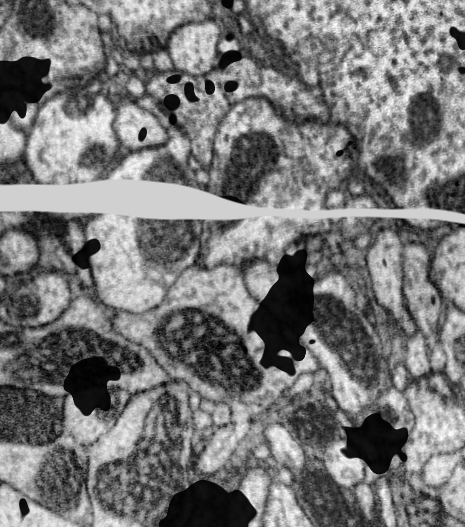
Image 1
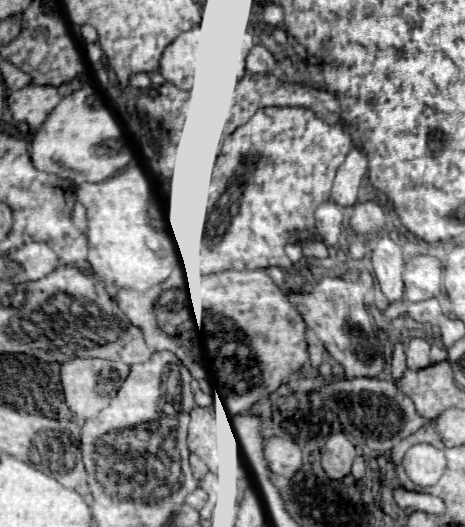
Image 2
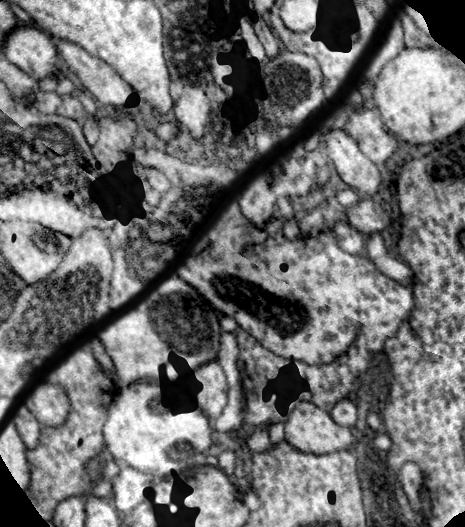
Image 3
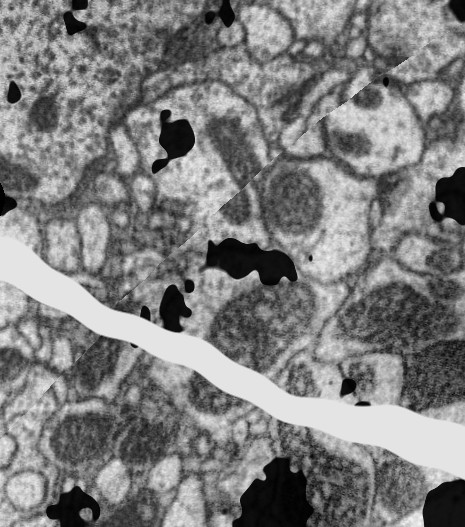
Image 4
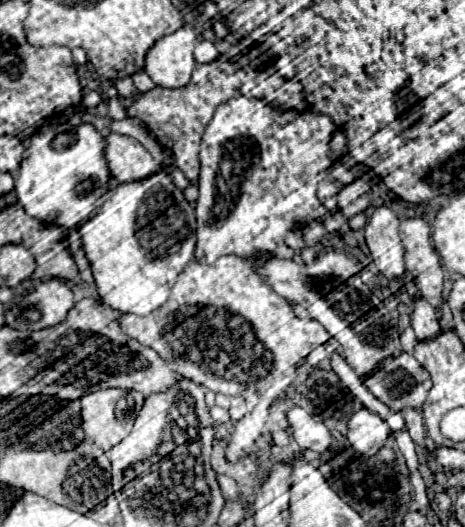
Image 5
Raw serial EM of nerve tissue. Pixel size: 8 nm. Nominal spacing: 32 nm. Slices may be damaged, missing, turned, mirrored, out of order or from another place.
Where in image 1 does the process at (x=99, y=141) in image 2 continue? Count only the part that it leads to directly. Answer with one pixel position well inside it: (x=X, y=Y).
(x=73, y=140)

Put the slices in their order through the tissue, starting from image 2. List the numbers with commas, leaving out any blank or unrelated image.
2, 4, 3, 5, 1

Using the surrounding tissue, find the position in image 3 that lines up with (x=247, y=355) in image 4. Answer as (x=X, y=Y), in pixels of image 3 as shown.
(x=189, y=220)

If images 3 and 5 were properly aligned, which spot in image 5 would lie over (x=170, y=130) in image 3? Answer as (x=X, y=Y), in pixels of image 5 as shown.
(x=282, y=435)

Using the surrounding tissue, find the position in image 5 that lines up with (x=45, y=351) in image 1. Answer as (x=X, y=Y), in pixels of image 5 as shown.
(x=56, y=353)

